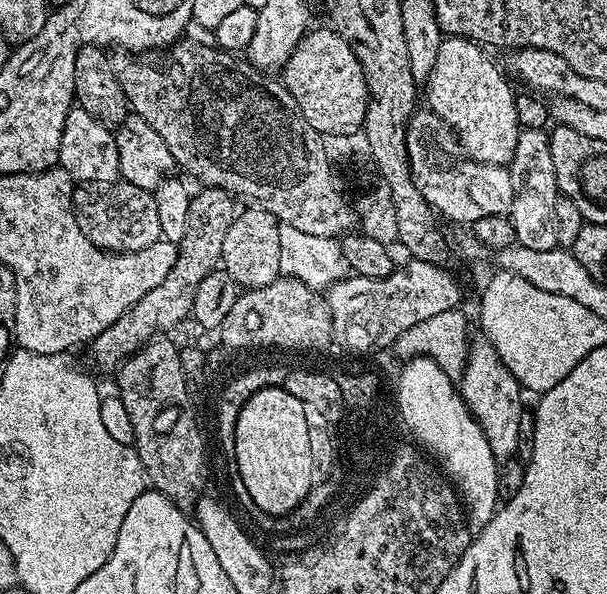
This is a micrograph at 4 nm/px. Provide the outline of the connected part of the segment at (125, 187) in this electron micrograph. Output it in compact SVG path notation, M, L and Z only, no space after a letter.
M126 182L120 183L115 190L112 200L95 204L92 208L78 209L79 225L85 238L89 238L93 246L104 248L107 252L140 252L145 250L145 246L153 246L153 242L163 235L154 195L148 189Z

